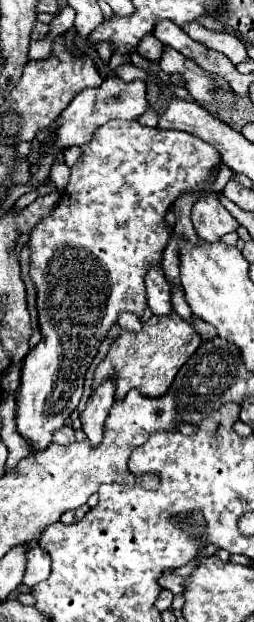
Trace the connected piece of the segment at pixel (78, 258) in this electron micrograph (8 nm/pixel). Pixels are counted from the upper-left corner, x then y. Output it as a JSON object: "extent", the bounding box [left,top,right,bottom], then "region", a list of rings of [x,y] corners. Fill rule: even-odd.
{"extent":[16,120,220,452],"region":[[[110,120],[108,124],[104,124],[102,128],[96,130],[96,136],[92,140],[92,144],[82,146],[82,160],[72,166],[72,176],[70,176],[70,184],[66,186],[66,190],[62,192],[60,204],[56,206],[56,210],[52,212],[52,216],[48,216],[48,220],[42,220],[40,226],[36,226],[32,230],[30,236],[30,278],[36,284],[38,290],[38,318],[40,318],[40,332],[42,332],[42,342],[28,352],[28,356],[24,358],[22,364],[22,380],[20,380],[20,388],[18,388],[18,396],[16,396],[16,430],[20,432],[22,438],[28,440],[30,450],[32,452],[42,452],[44,448],[48,448],[52,444],[52,434],[64,426],[64,420],[76,410],[80,398],[82,398],[82,386],[84,386],[84,374],[92,362],[92,358],[98,352],[100,340],[108,334],[108,330],[112,328],[112,324],[116,324],[118,314],[120,312],[134,312],[138,316],[144,314],[146,310],[146,288],[144,288],[144,276],[148,272],[148,268],[152,264],[160,262],[160,256],[168,244],[168,230],[164,228],[164,212],[168,212],[168,208],[174,204],[174,200],[184,194],[184,192],[192,192],[202,180],[206,180],[206,176],[210,176],[210,172],[216,168],[216,164],[220,164],[220,152],[216,152],[210,144],[206,144],[204,140],[190,136],[186,132],[178,132],[178,130],[162,130],[162,128],[146,128],[142,124],[138,124],[138,120]]]}

